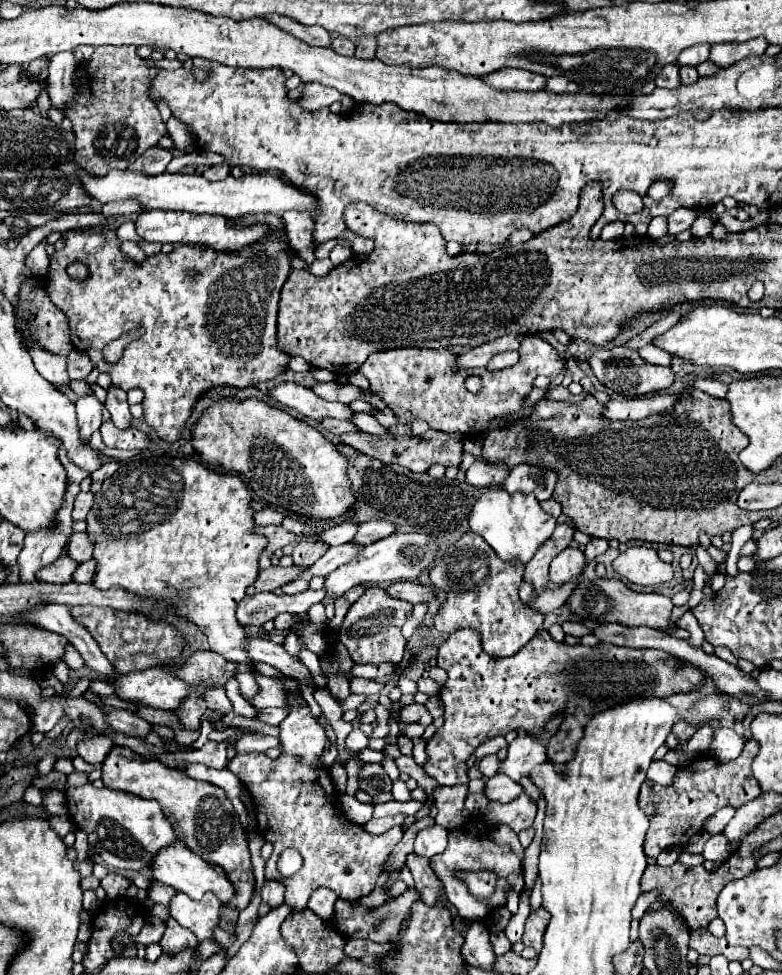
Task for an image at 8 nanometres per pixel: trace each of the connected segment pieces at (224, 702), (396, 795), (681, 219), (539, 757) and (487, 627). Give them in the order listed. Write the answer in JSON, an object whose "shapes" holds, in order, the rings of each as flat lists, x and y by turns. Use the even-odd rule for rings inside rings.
{"shapes":[[[213,686,213,688,203,688,203,690,205,690,205,702,207,702,207,708,217,710,217,712,221,712,223,716,225,716,227,712,233,710,233,708,231,708,231,702,229,702,227,696,225,696,225,688]],[[400,779,393,783,391,794,395,800,410,800,411,795,406,783]],[[679,208,679,210,675,210,675,212,667,218,667,234,675,236,675,234,679,234,679,232,683,232,683,230,689,230,691,224,693,224,693,220,695,220,695,212,693,212,693,210,689,210,689,208]],[[557,714,543,726,543,732,539,738,533,738,529,734,517,736,509,744,507,760,501,762,499,770,505,772,511,780,519,782,521,776,527,776,531,772,531,768,535,768,537,764,547,760,547,742,551,736,555,736,559,726,561,726,561,720]],[[463,534,459,542,445,550,429,572,435,588,447,594,435,616,435,628,447,634,455,628,475,628,483,636,487,654,495,658,513,656,543,626,543,616,535,614,535,610,527,610,517,596,517,588,523,582,523,570,523,562,503,562,477,534]]]}

